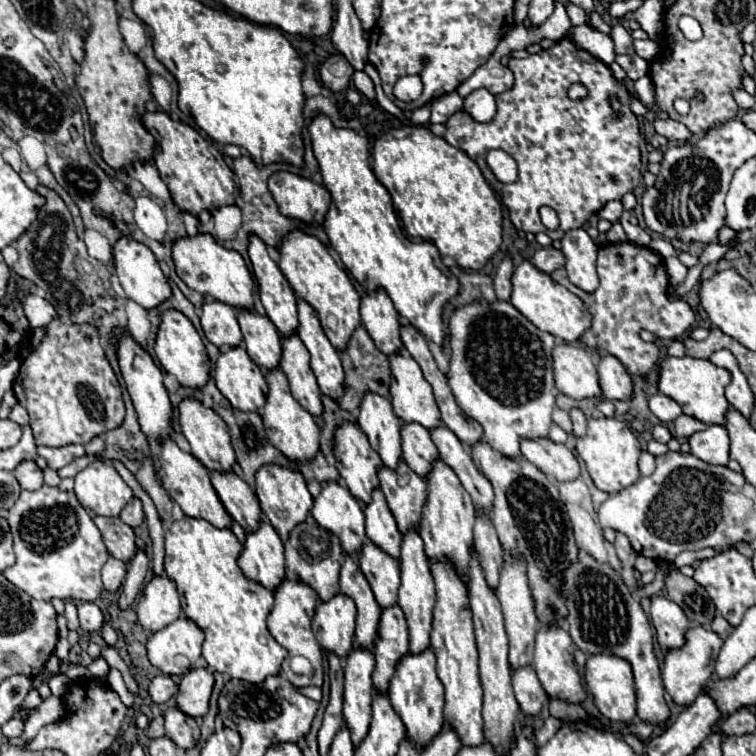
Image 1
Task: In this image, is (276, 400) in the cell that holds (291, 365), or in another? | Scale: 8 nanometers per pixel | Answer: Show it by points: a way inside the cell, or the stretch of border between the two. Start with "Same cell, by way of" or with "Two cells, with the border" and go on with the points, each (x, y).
Two cells, with the border (279, 369), (288, 379), (292, 396), (300, 403), (304, 410), (310, 412), (318, 420)

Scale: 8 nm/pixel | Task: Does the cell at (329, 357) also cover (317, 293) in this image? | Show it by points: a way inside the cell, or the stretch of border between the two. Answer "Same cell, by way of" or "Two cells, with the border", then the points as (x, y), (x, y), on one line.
Two cells, with the border (297, 299), (304, 300), (314, 309), (322, 325), (322, 330), (326, 334), (326, 338), (330, 340), (336, 350), (341, 351)

